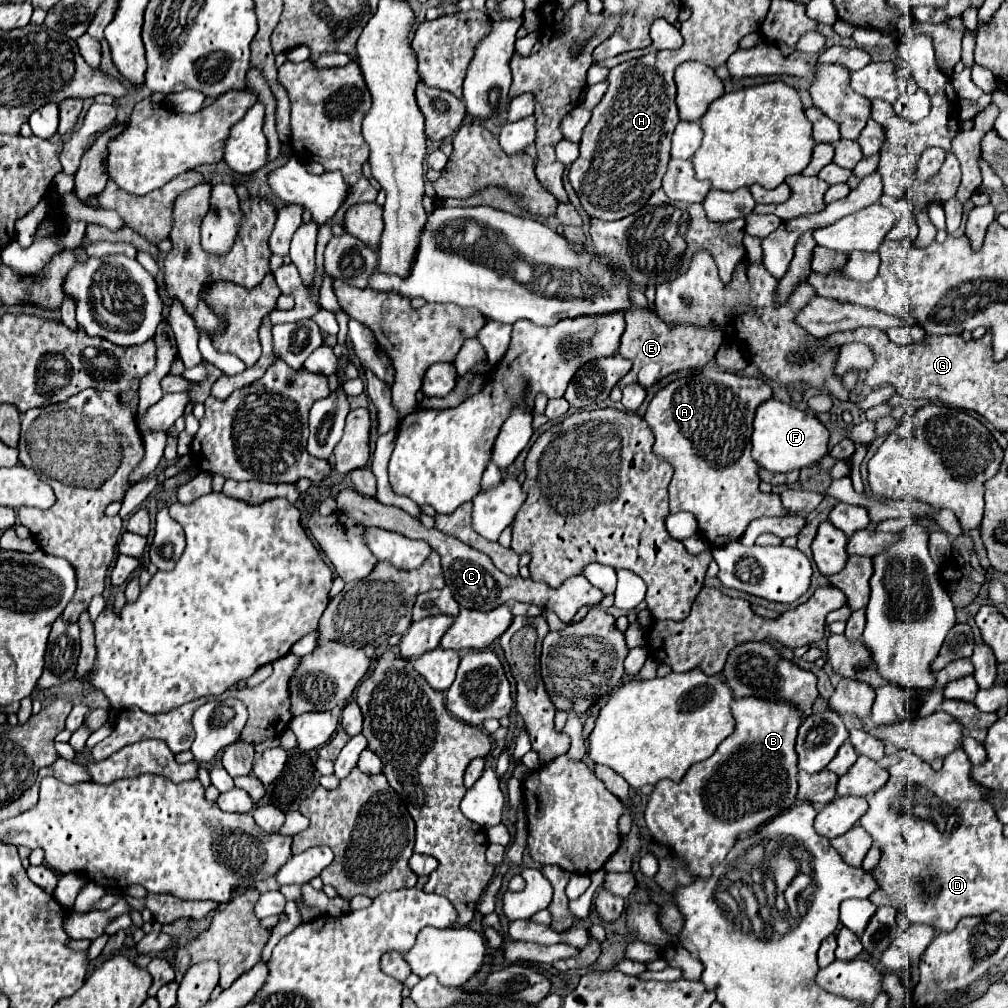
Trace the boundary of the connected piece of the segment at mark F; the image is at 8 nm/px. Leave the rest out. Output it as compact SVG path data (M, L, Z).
M777 402L777 410L759 410L753 420L753 460L769 472L791 472L819 464L829 454L829 430L811 414Z

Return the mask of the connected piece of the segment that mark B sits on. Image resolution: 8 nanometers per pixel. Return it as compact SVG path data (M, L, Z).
M739 698L733 702L733 718L737 720L735 732L727 736L715 754L703 762L693 764L683 780L661 780L649 796L645 808L645 822L653 842L669 848L685 862L693 878L709 878L719 858L725 858L741 834L753 832L767 824L779 812L795 806L797 800L797 756L795 736L801 724L799 712L787 702L769 702L759 698Z

